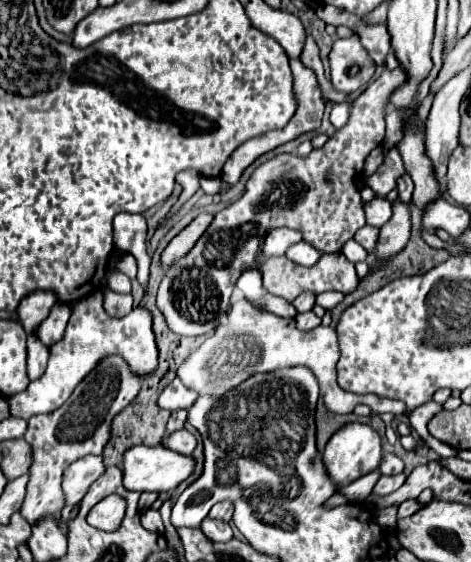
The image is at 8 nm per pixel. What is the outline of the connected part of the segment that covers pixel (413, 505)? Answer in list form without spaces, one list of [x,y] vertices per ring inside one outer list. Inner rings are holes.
[[[407,500],[403,504],[399,504],[399,518],[405,518],[405,516],[411,516],[415,514],[417,510],[421,510],[425,504],[421,504],[419,500]]]

